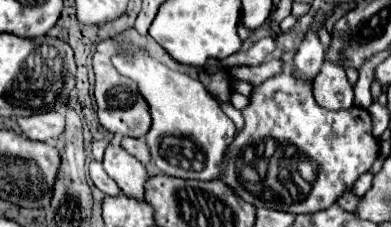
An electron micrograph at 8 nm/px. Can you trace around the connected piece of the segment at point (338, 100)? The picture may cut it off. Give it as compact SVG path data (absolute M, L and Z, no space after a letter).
M326 60L322 70L314 78L314 96L316 102L330 110L352 108L354 104L354 86L348 82L344 68L340 64L332 64Z

